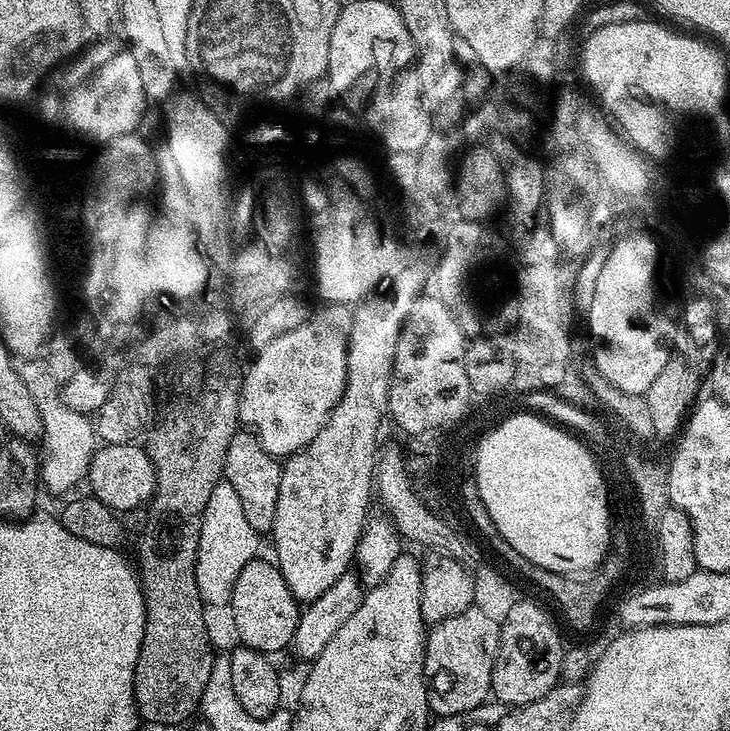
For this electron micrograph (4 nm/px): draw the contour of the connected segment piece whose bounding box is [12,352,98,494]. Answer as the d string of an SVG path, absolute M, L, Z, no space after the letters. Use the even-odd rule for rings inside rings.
M47 352L34 357L21 357L13 361L16 374L26 384L40 412L42 443L46 446L46 465L40 468L41 483L52 492L60 494L72 489L87 477L89 464L98 447L98 437L93 421L84 414L68 408L63 402L62 384L56 379L49 364Z

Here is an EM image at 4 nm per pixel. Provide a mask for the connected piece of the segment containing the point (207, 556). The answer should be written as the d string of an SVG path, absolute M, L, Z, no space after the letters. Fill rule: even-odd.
M226 482L214 486L214 494L210 494L210 502L206 502L202 518L195 564L195 580L198 582L200 600L205 605L231 605L234 582L238 582L238 574L242 574L245 566L257 559L259 552L256 551L260 548L260 540L261 533L256 532L254 526L250 526L250 521L242 510L242 502L238 502L234 486Z

